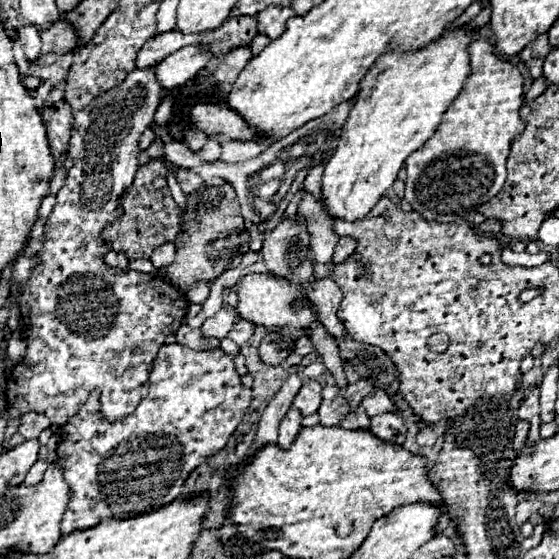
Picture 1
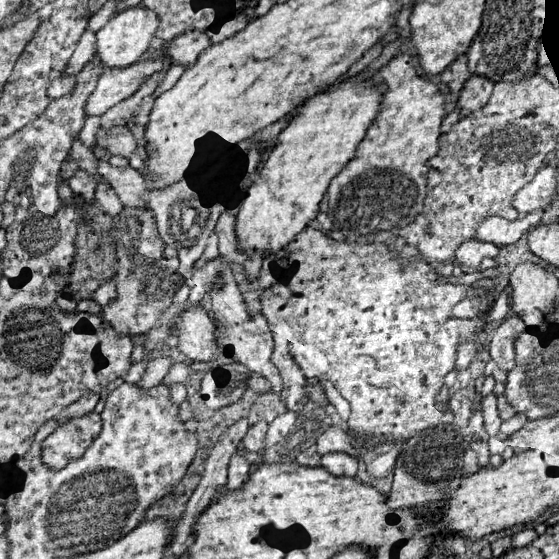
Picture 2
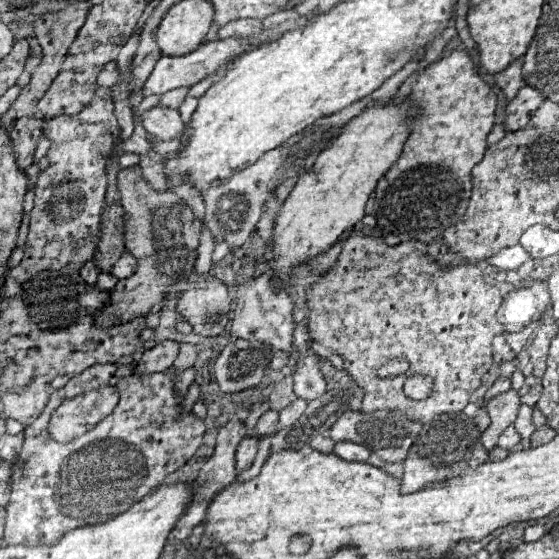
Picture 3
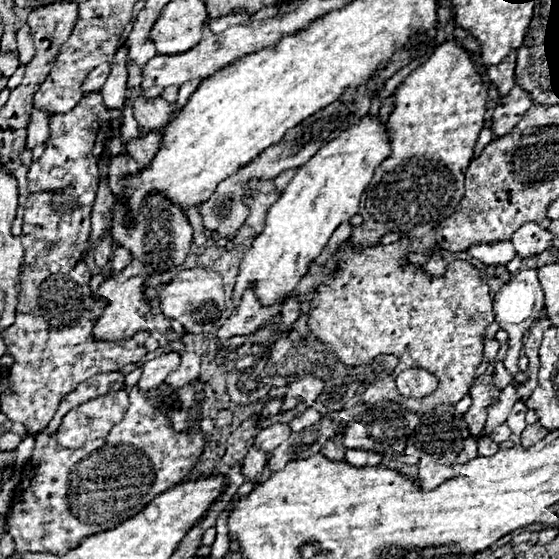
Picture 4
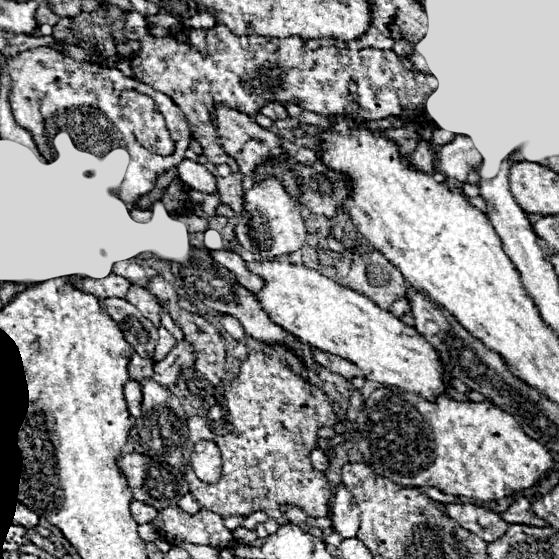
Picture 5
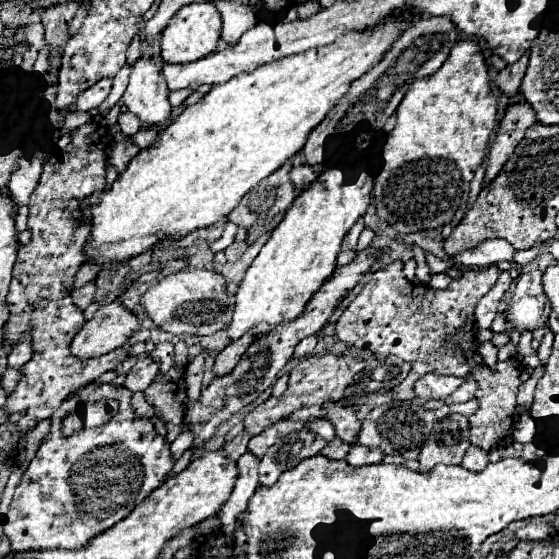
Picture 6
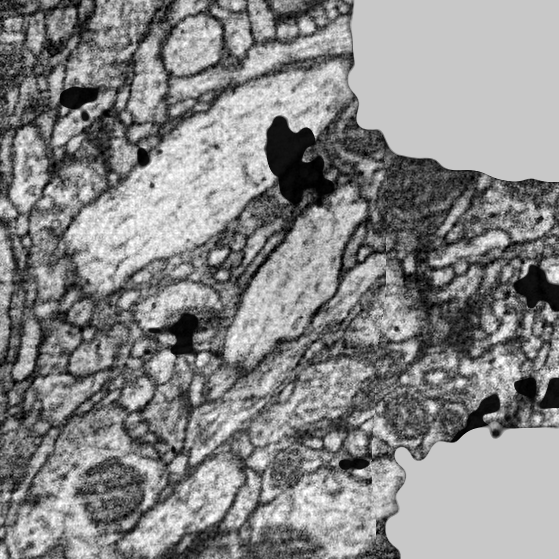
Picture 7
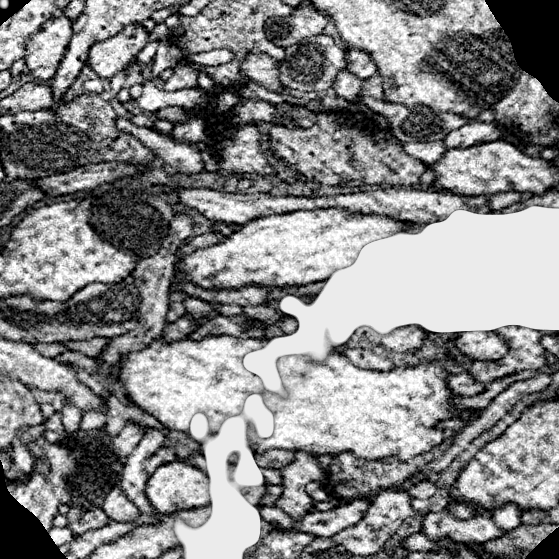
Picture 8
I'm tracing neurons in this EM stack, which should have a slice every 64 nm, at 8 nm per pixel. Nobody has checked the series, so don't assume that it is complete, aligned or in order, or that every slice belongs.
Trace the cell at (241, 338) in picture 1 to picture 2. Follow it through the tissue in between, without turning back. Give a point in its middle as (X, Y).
(181, 373)

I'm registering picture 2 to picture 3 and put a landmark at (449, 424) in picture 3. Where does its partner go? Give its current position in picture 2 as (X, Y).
(438, 433)

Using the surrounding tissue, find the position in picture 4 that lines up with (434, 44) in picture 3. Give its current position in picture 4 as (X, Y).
(426, 39)

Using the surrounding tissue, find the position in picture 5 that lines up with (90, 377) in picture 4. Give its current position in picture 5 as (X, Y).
(189, 114)

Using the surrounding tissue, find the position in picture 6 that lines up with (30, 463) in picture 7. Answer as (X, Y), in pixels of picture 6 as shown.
(29, 453)

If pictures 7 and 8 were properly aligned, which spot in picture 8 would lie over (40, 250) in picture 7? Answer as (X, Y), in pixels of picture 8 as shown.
(434, 458)

